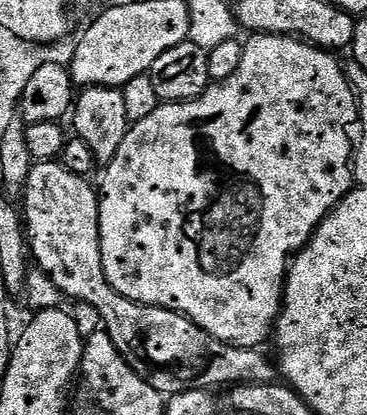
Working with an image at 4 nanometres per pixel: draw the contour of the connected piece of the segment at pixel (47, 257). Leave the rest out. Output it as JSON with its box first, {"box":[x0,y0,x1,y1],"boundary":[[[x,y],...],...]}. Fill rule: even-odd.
{"box":[23,162,275,397],"boundary":[[[37,162],[34,163],[32,170],[29,172],[29,177],[23,189],[23,197],[25,196],[25,208],[23,207],[23,221],[24,227],[27,229],[27,244],[31,249],[32,259],[37,259],[36,267],[44,272],[46,276],[51,278],[51,282],[55,282],[55,286],[60,290],[62,297],[68,298],[73,302],[87,302],[87,306],[95,306],[95,310],[99,310],[101,315],[101,323],[103,325],[103,332],[108,343],[116,346],[118,354],[126,360],[126,362],[146,380],[155,391],[164,394],[166,397],[174,396],[180,392],[187,390],[195,390],[196,388],[203,388],[206,390],[217,390],[220,384],[229,384],[228,386],[236,386],[239,384],[271,384],[275,380],[275,368],[269,360],[264,356],[264,351],[255,348],[236,348],[234,344],[224,344],[219,338],[215,338],[207,330],[203,330],[195,322],[191,322],[188,316],[172,312],[166,308],[153,308],[149,304],[134,304],[133,301],[127,299],[125,296],[119,295],[111,286],[111,282],[107,282],[105,271],[103,270],[103,254],[101,253],[101,243],[99,242],[99,206],[101,201],[99,199],[99,192],[96,187],[89,185],[90,181],[84,176],[77,176],[71,170],[67,170],[65,165],[60,162]]]}

